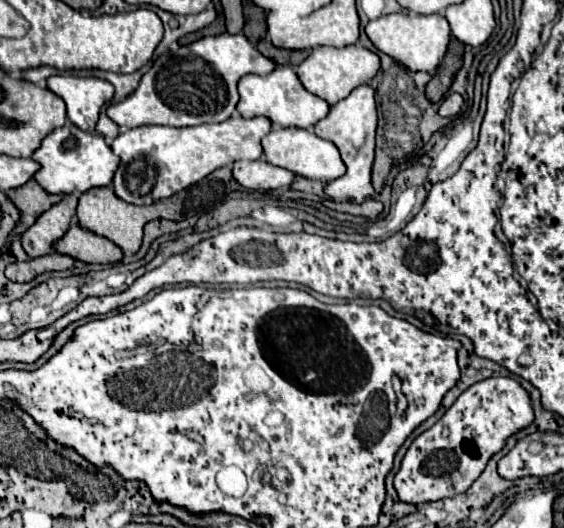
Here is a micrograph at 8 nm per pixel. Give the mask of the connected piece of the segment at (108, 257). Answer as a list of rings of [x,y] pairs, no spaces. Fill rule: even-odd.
[[[73,220],[67,234],[55,244],[55,250],[87,264],[117,264],[123,260],[123,250],[117,244],[83,230],[77,220]]]

